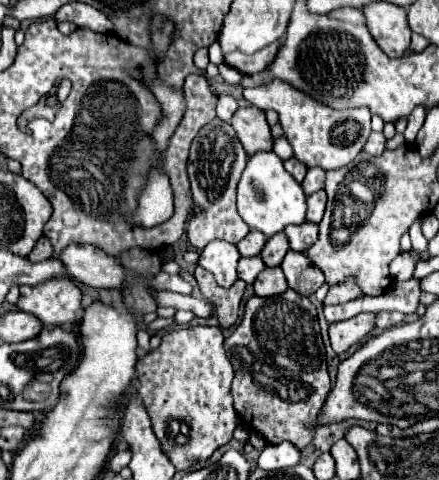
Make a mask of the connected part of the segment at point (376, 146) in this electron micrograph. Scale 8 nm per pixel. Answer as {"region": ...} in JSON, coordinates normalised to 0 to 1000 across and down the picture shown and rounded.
{"region":[[[847,275],[843,288],[838,288],[838,296],[834,296],[834,304],[829,304],[829,313],[834,313],[838,321],[847,321],[847,325],[866,325],[866,321],[875,317],[875,300],[879,300],[875,279]]]}

